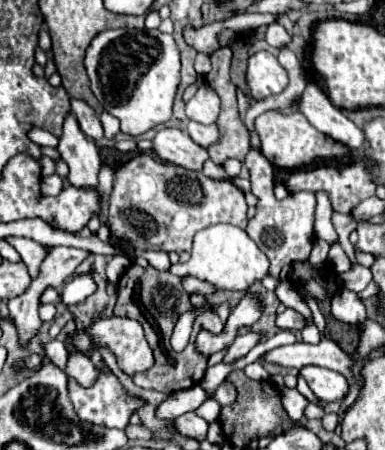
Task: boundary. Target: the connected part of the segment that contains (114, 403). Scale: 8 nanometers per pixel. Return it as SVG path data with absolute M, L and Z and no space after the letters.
M96 367L96 371L98 371L98 377L96 377L92 387L82 387L72 377L68 379L68 395L70 395L70 401L72 401L76 415L84 423L90 423L90 425L102 425L102 427L108 427L108 429L126 429L128 423L130 423L130 417L140 407L144 407L144 401L140 397L130 395L122 387L122 383L118 381L118 377L114 373L110 373L110 371L104 373L100 367Z

